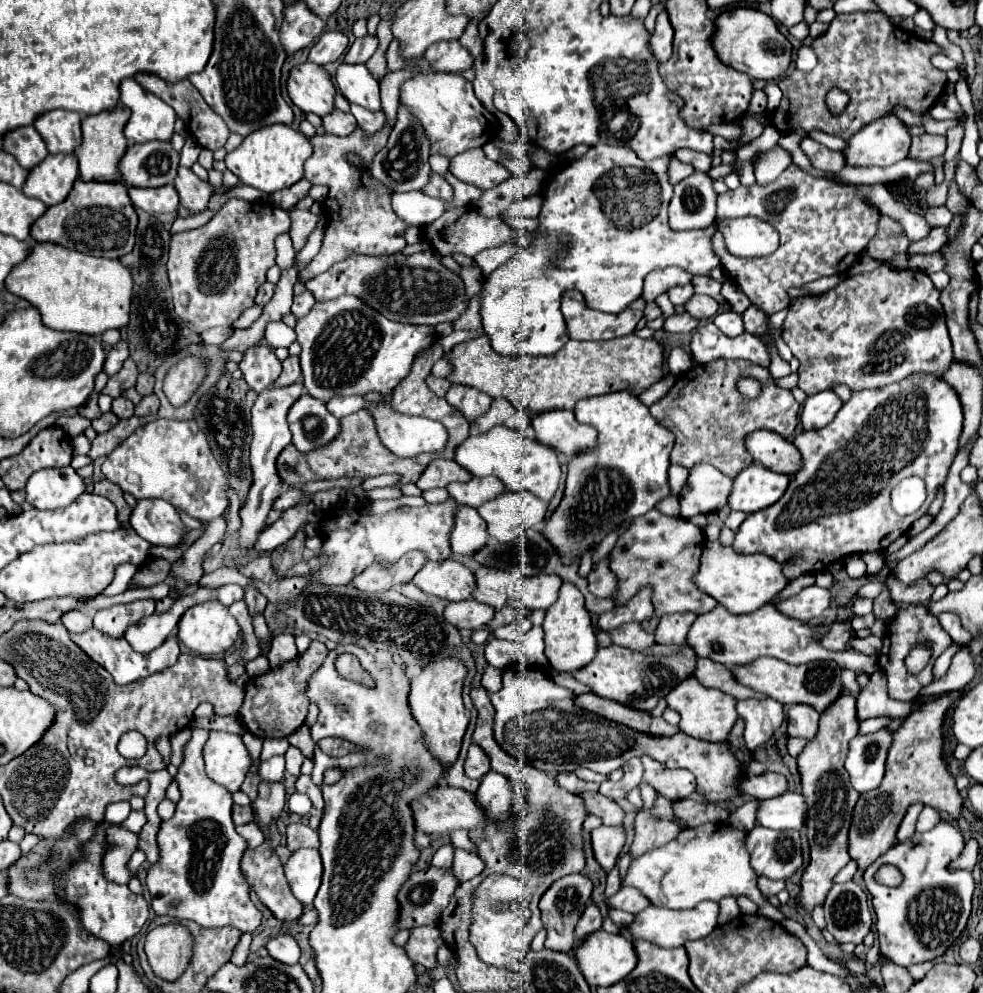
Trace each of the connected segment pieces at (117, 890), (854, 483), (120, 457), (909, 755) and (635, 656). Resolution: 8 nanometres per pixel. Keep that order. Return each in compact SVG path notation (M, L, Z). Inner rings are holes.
M105 824L101 826L97 838L85 846L85 858L77 864L73 864L67 872L65 872L65 880L63 880L63 888L61 890L61 900L69 900L73 904L77 904L79 912L81 912L81 924L85 926L85 930L97 938L103 938L105 942L109 942L111 946L119 946L125 940L131 940L133 936L137 936L141 932L141 928L145 926L147 918L149 918L149 908L143 896L135 894L129 890L129 886L119 886L113 882L107 882L101 876L101 856L103 856L103 838L105 838Z
M911 374L905 380L889 384L885 388L853 392L851 400L843 404L829 426L809 432L803 430L795 436L793 444L801 452L803 466L797 470L797 474L791 476L789 490L785 490L781 502L775 502L773 506L745 518L735 534L733 548L743 554L767 554L779 564L785 564L787 558L797 556L797 562L793 566L783 566L787 580L795 580L801 574L823 572L833 562L839 562L851 554L885 552L889 544L893 544L901 536L901 526L897 524L897 520L905 520L905 526L909 530L911 524L927 512L957 454L961 426L963 410L955 390L951 390L945 380L931 374ZM909 476L923 478L927 486L927 500L915 514L899 516L889 504L889 492L895 488L895 484Z
M159 418L141 426L107 456L101 470L107 480L135 498L163 498L197 520L211 522L221 516L229 504L229 480L211 454L205 434L193 420L179 422Z
M963 690L949 692L947 696L925 704L921 710L911 712L899 730L893 732L893 742L889 746L887 762L885 762L885 778L877 790L869 790L859 796L853 820L849 828L849 854L857 862L859 870L865 872L889 846L893 846L895 832L899 822L905 816L905 810L919 802L933 806L935 810L945 810L951 816L959 816L963 800L955 788L955 780L945 768L945 762L941 758L941 722L949 708L949 704L959 698Z
M611 644L611 646L599 648L593 662L573 672L573 676L575 680L587 684L591 692L595 692L601 698L617 700L631 708L651 712L657 706L659 698L665 698L681 680L689 678L695 672L695 666L697 666L697 656L693 654L689 646L657 644L647 650L633 652L629 648Z

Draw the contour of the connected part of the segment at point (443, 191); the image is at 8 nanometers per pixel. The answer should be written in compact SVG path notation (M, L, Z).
M431 174L431 180L423 188L423 192L429 194L429 196L435 196L435 198L443 198L443 200L451 200L451 196L453 196L453 188L439 174Z

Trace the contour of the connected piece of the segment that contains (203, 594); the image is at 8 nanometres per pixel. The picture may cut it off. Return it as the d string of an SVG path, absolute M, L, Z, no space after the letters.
M199 588L191 596L181 596L167 612L151 614L149 618L143 618L141 622L129 626L129 630L125 630L123 638L131 644L131 648L135 652L147 654L165 642L165 638L173 632L173 628L181 620L181 614L185 610L189 610L189 606L207 602L211 598L215 598L215 592L209 588Z

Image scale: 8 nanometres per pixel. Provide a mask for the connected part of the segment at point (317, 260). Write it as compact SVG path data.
M389 126L379 130L369 140L363 140L363 134L359 128L351 136L345 136L345 138L339 138L333 134L311 138L313 154L305 162L305 178L311 184L329 186L329 196L323 206L329 216L329 226L327 226L319 254L301 272L303 280L309 280L325 272L329 266L345 260L349 254L387 256L387 254L403 252L405 248L403 232L407 224L401 218L397 218L395 212L391 210L391 190L387 190L381 182L371 178L367 170L355 168L345 160L347 152L357 152L365 160L365 164L369 164L371 158L387 144L387 136L389 136Z

